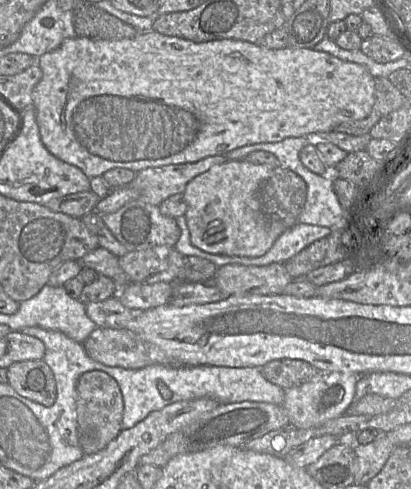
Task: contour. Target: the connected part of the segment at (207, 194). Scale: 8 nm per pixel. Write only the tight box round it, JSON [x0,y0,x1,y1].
[183,159,285,257]

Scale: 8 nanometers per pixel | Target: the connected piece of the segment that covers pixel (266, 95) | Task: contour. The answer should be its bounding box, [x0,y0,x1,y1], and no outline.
[32,29,375,180]

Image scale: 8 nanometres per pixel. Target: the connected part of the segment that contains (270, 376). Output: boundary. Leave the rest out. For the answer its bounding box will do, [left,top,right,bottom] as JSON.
[260,358,326,389]

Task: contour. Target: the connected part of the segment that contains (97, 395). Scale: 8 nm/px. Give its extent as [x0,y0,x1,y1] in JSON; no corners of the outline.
[76,370,123,455]

